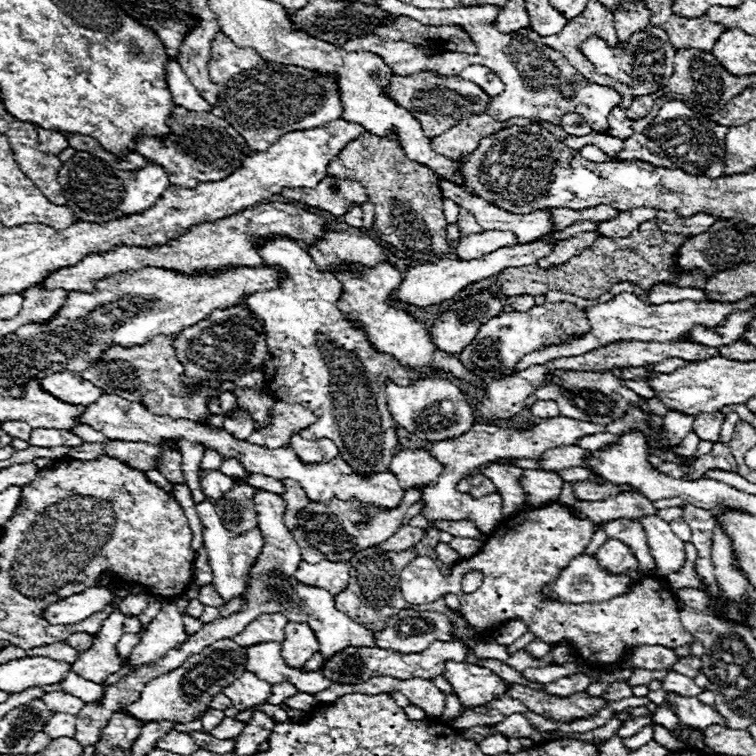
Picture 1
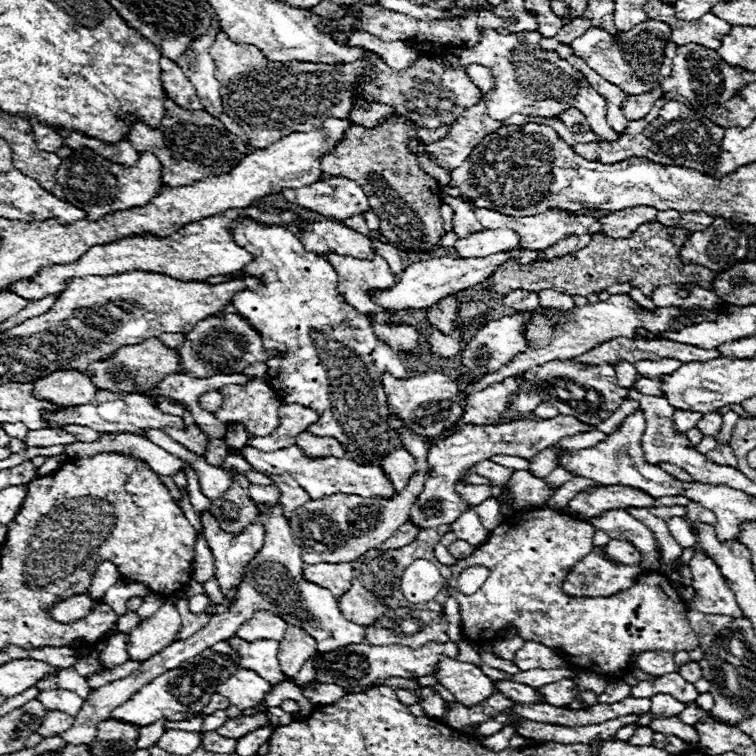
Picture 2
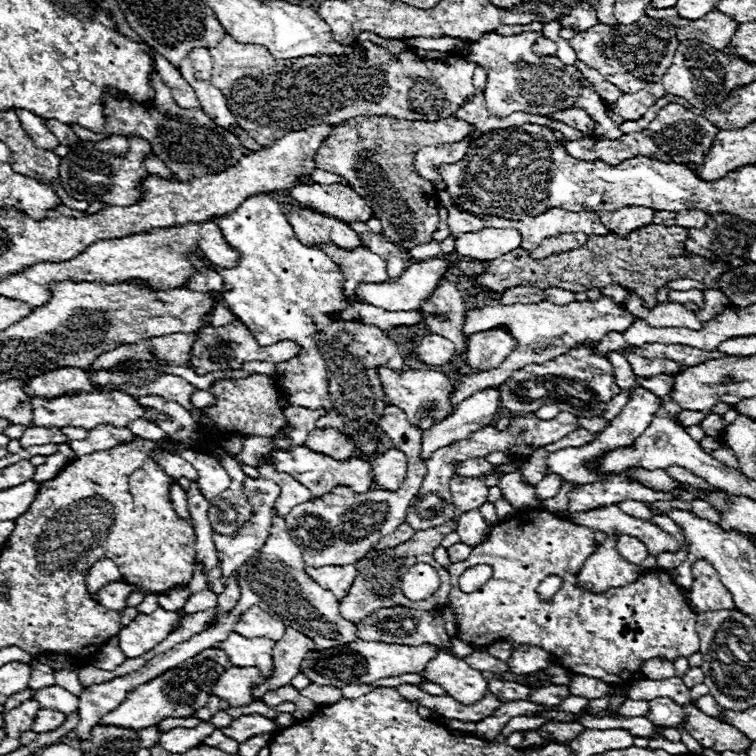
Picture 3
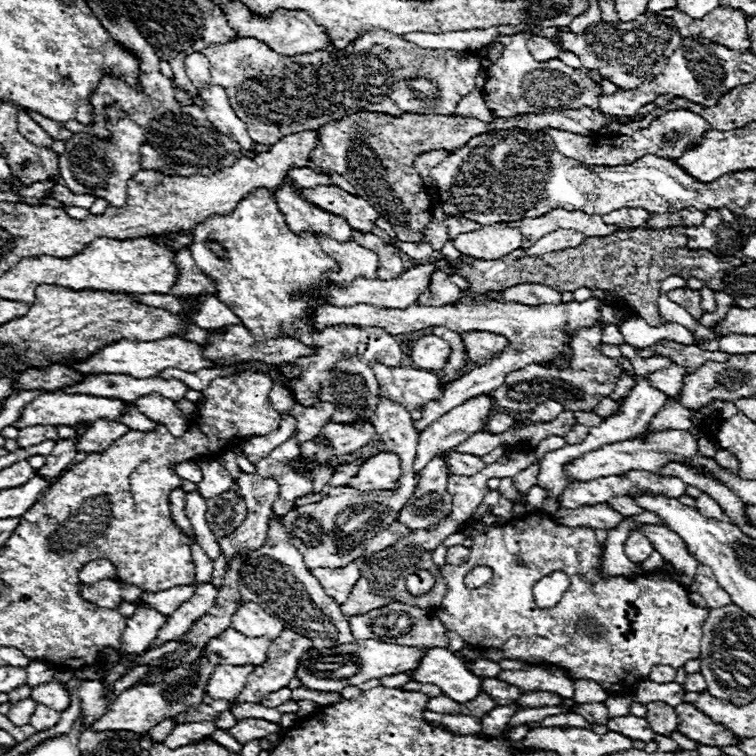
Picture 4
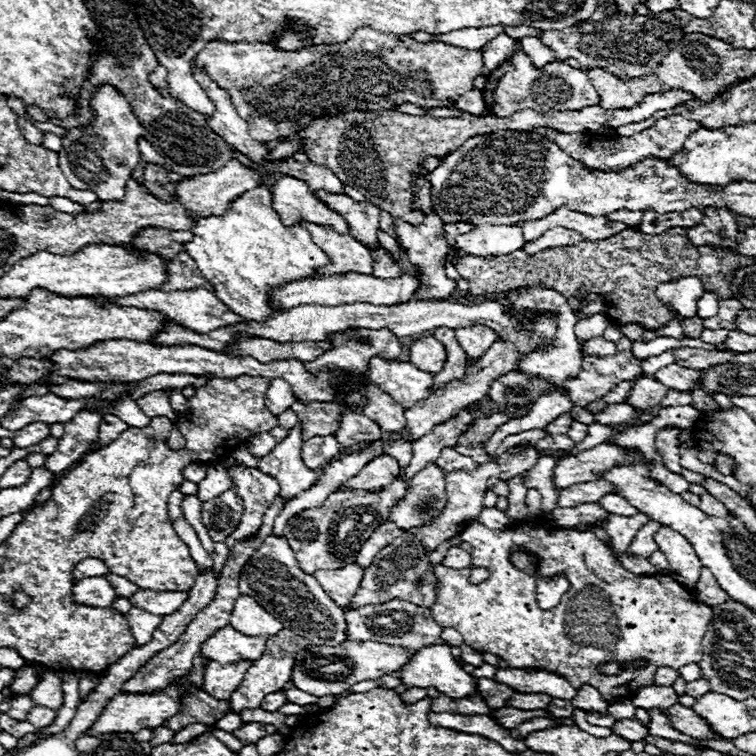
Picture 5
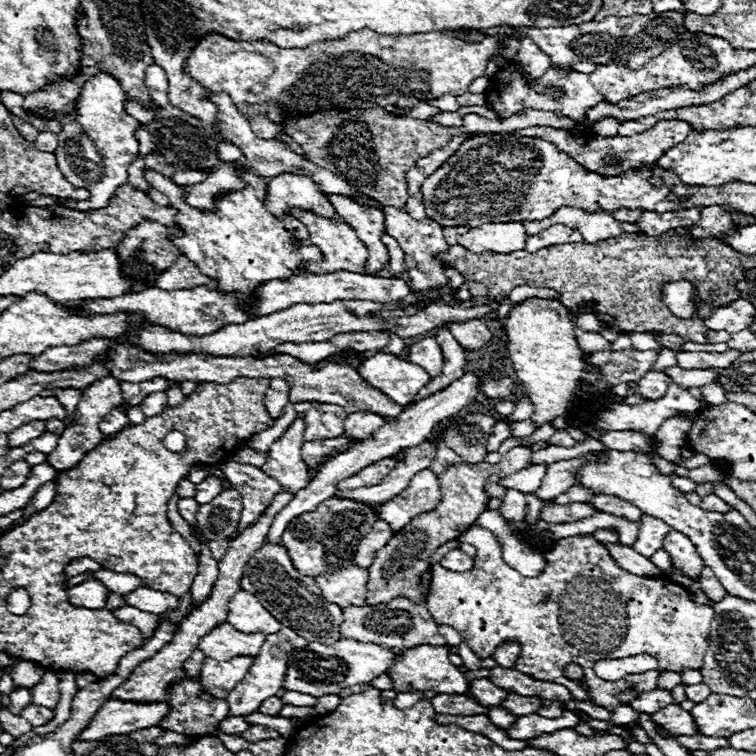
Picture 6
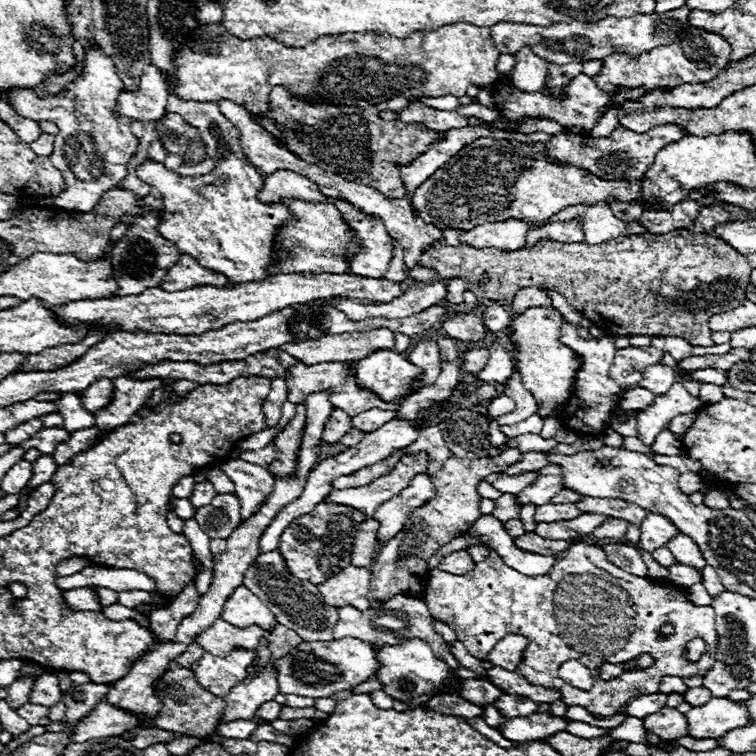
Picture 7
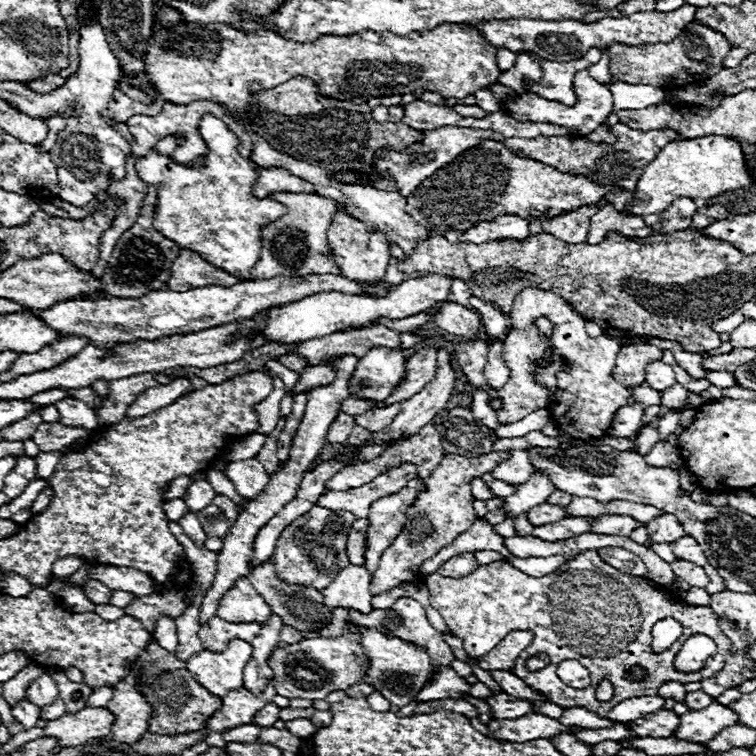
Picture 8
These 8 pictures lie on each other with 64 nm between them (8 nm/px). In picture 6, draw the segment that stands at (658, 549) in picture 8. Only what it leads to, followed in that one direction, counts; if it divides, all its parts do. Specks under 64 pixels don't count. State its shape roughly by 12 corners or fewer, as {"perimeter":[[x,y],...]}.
{"perimeter":[[663,549],[650,557],[650,561],[662,571],[672,567],[670,557]]}

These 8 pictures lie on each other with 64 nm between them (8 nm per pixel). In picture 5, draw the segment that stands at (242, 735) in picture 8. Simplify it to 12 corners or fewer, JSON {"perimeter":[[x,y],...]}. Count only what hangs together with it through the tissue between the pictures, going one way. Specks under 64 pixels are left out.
{"perimeter":[[224,714],[214,726],[220,730],[236,730],[242,726],[238,714]]}

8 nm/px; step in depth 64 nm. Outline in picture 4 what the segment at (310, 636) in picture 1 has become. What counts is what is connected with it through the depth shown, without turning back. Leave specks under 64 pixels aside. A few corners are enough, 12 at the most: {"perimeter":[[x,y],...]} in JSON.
{"perimeter":[[284,630],[248,676],[238,704],[288,686],[310,638]]}

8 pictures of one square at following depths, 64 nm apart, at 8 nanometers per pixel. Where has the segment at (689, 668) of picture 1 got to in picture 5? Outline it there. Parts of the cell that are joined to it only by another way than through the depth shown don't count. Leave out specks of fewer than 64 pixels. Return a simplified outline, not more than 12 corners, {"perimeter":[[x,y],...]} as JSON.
{"perimeter":[[704,678],[686,684],[686,694],[700,698],[708,694]]}

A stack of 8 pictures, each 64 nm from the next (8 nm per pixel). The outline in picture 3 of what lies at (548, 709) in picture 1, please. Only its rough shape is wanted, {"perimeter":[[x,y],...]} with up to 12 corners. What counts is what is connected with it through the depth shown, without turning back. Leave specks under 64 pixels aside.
{"perimeter":[[488,680],[490,694],[502,702],[528,700],[528,686]]}

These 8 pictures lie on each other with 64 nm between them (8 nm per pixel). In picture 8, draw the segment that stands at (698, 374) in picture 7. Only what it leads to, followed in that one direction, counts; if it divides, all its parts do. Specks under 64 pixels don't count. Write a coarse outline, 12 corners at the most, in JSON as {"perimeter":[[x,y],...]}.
{"perimeter":[[714,372],[706,374],[706,380],[720,384],[720,388],[736,384],[732,374]]}

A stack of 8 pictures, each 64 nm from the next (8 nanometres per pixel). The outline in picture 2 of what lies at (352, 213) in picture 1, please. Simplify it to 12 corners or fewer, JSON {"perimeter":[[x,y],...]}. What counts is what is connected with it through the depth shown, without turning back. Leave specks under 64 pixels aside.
{"perimeter":[[350,216],[344,224],[372,238],[362,216]]}

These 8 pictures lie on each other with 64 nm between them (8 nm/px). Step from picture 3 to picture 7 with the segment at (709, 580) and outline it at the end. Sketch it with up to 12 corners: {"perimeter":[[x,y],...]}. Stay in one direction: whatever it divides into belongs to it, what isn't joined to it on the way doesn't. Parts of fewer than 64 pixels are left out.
{"perimeter":[[714,568],[700,570],[702,584],[712,598],[724,592]]}

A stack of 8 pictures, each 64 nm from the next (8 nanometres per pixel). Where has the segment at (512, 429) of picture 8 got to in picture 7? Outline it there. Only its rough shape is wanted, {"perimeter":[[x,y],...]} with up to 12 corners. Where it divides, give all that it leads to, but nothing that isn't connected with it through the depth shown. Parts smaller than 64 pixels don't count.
{"perimeter":[[538,414],[518,422],[502,426],[508,438],[520,434],[538,434],[542,420]]}

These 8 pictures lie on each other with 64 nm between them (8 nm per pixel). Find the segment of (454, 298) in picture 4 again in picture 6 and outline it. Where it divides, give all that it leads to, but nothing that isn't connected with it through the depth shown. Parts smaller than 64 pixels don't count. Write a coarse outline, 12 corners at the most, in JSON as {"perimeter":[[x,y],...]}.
{"perimeter":[[386,212],[386,232],[398,240],[412,290],[426,296],[448,284],[436,258],[448,250],[442,226]]}

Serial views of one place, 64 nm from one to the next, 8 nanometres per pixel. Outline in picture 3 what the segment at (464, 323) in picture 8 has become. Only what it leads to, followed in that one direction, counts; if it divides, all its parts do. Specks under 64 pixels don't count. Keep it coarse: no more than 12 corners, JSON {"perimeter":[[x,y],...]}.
{"perimeter":[[506,328],[468,336],[464,360],[482,372],[518,346]]}

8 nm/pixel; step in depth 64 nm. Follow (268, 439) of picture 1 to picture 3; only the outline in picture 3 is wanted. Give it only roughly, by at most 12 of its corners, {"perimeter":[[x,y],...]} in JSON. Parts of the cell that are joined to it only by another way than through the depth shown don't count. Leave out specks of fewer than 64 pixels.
{"perimeter":[[302,406],[282,410],[292,428],[284,438],[274,440],[274,450],[306,442],[308,432],[324,410]]}

